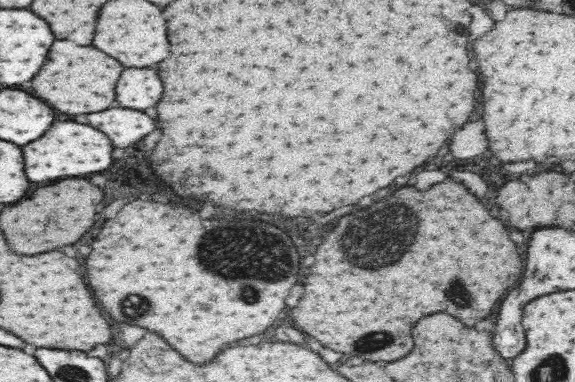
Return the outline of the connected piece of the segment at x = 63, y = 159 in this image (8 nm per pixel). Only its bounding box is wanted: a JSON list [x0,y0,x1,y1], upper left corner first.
[23,122,111,182]

